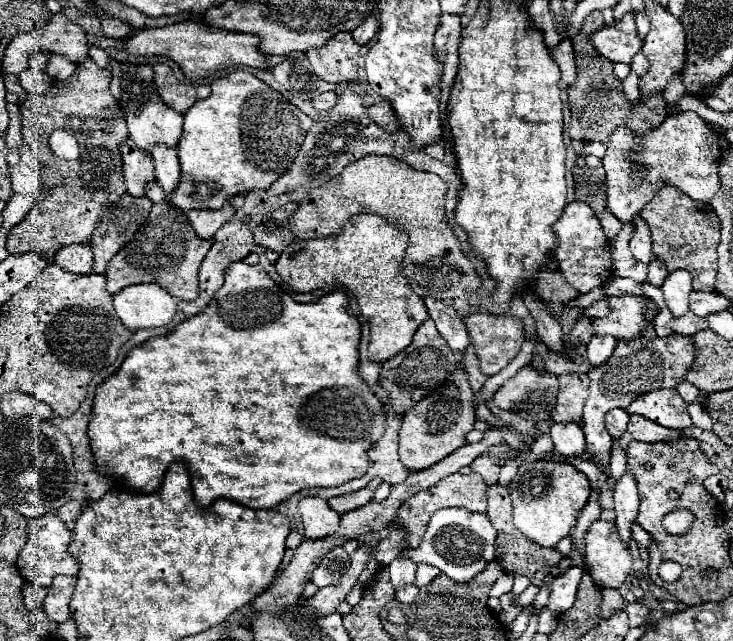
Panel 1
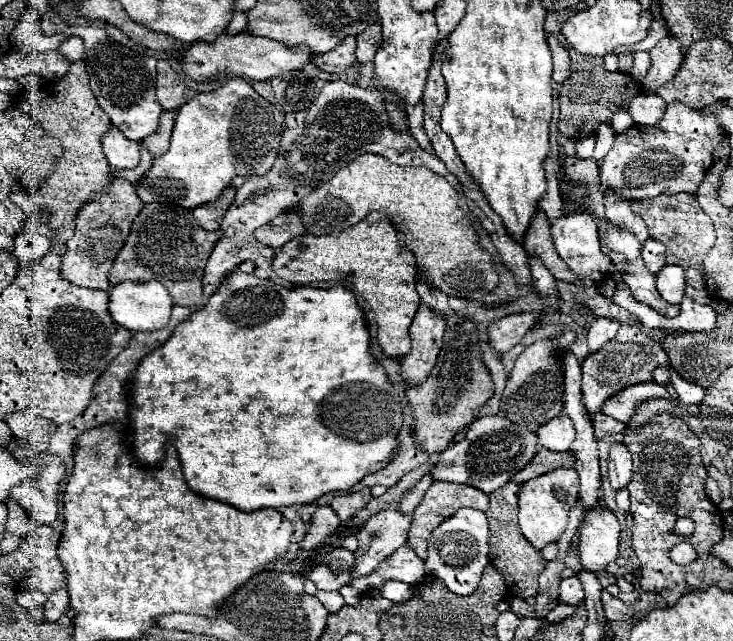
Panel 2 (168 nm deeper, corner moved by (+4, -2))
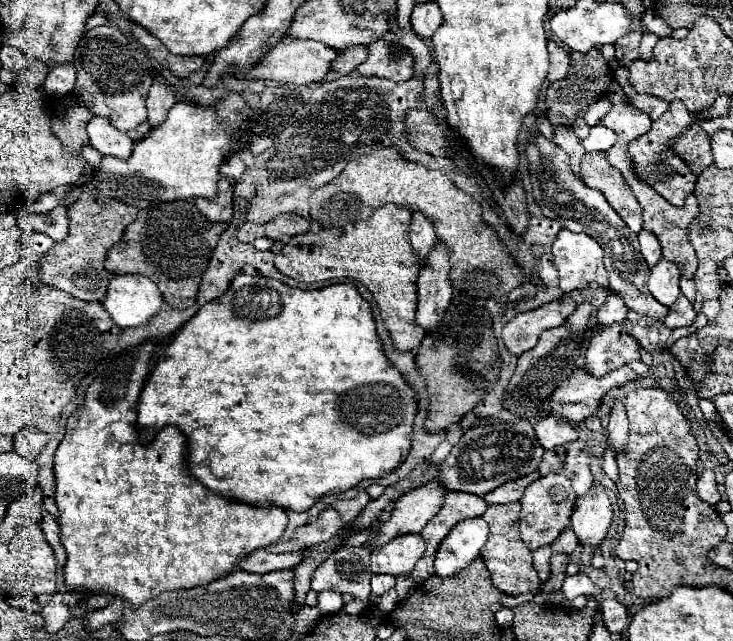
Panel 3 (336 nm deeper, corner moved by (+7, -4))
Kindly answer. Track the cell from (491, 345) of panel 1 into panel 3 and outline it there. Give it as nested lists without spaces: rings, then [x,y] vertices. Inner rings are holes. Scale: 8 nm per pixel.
[[[561,296],[541,308],[535,308],[531,312],[525,312],[517,318],[513,318],[505,328],[503,328],[503,342],[509,348],[511,354],[521,356],[523,352],[531,350],[541,332],[553,326],[561,326],[565,318],[575,310],[577,302],[569,296]]]

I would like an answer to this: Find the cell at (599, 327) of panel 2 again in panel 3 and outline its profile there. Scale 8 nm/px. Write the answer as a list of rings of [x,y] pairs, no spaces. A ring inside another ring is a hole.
[[[611,292],[607,302],[601,304],[601,308],[597,312],[597,324],[609,326],[609,324],[615,324],[615,322],[623,322],[627,312],[629,312],[629,308],[625,306],[625,300],[621,300],[617,292]]]

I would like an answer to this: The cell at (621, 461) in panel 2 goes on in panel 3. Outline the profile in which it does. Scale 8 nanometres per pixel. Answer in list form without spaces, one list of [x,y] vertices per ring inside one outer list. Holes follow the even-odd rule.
[[[619,398],[615,400],[611,414],[609,414],[609,444],[615,450],[621,450],[625,446],[625,440],[629,436],[629,426],[627,426],[627,414],[625,414],[625,402]]]

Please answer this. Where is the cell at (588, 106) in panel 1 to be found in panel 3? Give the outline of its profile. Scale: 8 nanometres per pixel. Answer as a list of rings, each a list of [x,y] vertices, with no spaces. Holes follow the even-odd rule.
[[[589,50],[587,54],[571,52],[571,66],[569,66],[567,76],[563,80],[551,82],[547,88],[547,94],[545,94],[549,122],[553,126],[557,126],[557,124],[571,126],[581,108],[597,102],[599,98],[605,96],[605,92],[609,92],[611,80],[613,80],[613,72],[611,72],[609,64],[603,60],[599,50]]]

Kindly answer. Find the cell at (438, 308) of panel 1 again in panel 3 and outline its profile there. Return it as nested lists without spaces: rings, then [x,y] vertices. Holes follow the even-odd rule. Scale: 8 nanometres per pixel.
[[[413,212],[413,222],[411,222],[409,234],[411,234],[413,250],[419,254],[421,262],[425,264],[425,256],[429,254],[429,248],[433,248],[433,240],[435,240],[433,224],[421,212]]]

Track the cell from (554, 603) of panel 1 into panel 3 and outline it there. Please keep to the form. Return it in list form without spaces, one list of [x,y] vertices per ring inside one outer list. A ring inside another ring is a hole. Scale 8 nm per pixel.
[[[577,572],[573,576],[565,576],[563,582],[563,594],[567,600],[575,600],[577,596],[595,596],[601,594],[601,588],[597,588],[587,574]]]

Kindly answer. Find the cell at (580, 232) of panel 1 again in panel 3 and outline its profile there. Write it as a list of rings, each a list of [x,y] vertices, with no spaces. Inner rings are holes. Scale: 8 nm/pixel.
[[[561,230],[553,242],[553,258],[559,270],[561,290],[565,294],[587,288],[591,282],[607,286],[603,248],[587,234]]]

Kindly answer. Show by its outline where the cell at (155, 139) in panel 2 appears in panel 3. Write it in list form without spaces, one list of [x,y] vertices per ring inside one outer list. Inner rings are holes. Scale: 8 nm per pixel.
[[[153,78],[153,84],[147,94],[147,110],[149,110],[151,128],[155,128],[157,124],[161,124],[161,120],[165,120],[169,108],[175,106],[175,102],[177,102],[177,96],[167,86],[167,82],[163,78]]]

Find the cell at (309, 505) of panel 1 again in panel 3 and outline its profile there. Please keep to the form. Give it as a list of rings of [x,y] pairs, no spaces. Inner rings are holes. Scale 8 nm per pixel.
[[[327,508],[319,514],[319,518],[315,522],[299,526],[287,542],[277,542],[265,550],[277,552],[277,554],[299,552],[303,548],[309,548],[313,544],[321,544],[321,542],[329,540],[329,536],[335,536],[341,528],[343,528],[343,522],[341,522],[339,514],[333,508]]]

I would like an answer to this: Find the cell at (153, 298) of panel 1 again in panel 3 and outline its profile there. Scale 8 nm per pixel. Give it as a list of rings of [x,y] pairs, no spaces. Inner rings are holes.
[[[111,276],[103,306],[119,328],[129,328],[151,320],[161,310],[163,296],[157,284],[145,276]]]

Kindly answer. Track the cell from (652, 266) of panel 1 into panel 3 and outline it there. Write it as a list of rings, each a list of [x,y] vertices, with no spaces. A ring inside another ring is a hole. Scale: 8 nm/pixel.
[[[641,230],[637,234],[637,238],[639,238],[639,244],[641,244],[641,254],[651,268],[653,264],[657,264],[661,260],[661,244],[659,244],[657,236],[649,230]]]

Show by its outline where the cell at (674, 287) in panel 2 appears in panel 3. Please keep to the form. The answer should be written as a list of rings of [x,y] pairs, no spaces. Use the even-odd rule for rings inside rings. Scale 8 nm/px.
[[[661,260],[659,264],[655,264],[651,268],[647,286],[657,302],[661,302],[663,306],[671,306],[681,294],[677,266],[669,260]]]

